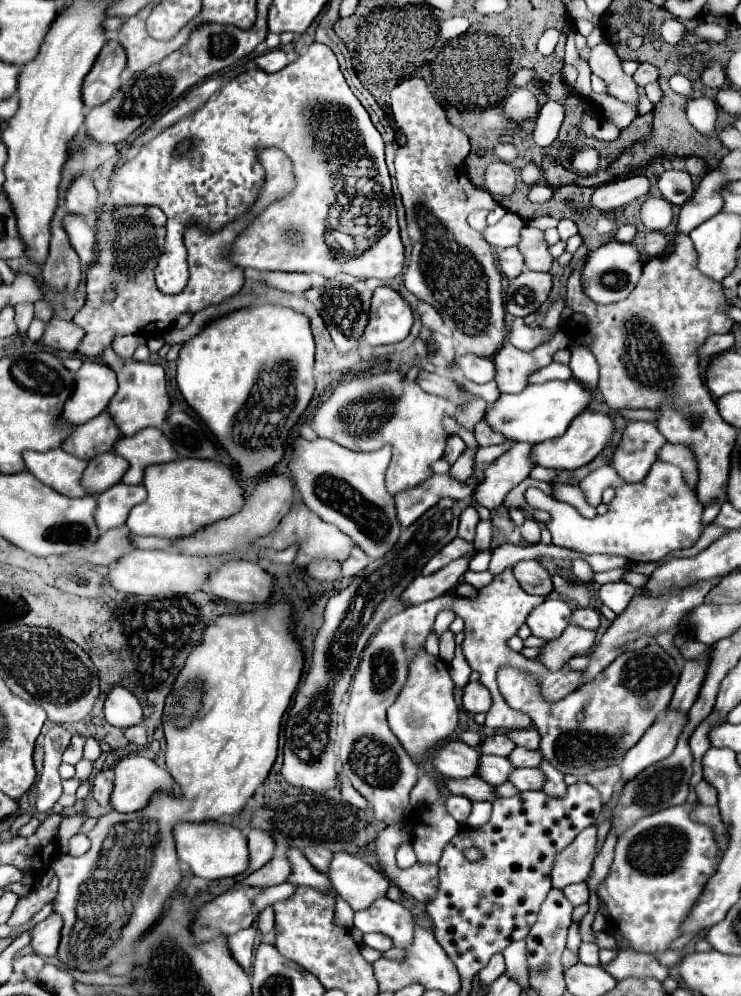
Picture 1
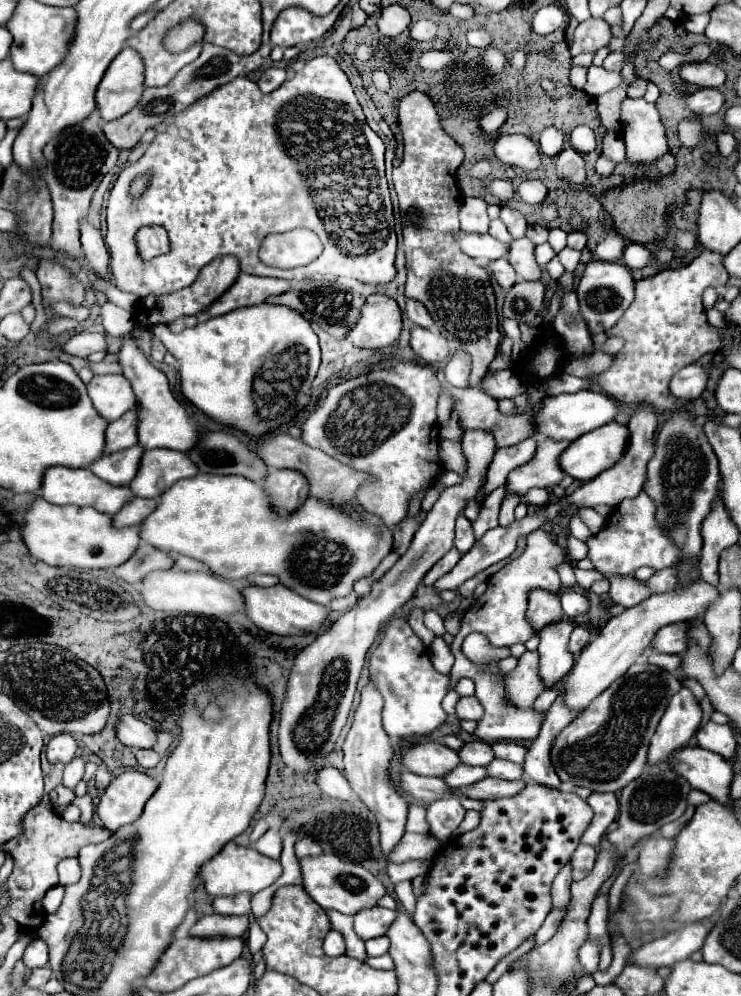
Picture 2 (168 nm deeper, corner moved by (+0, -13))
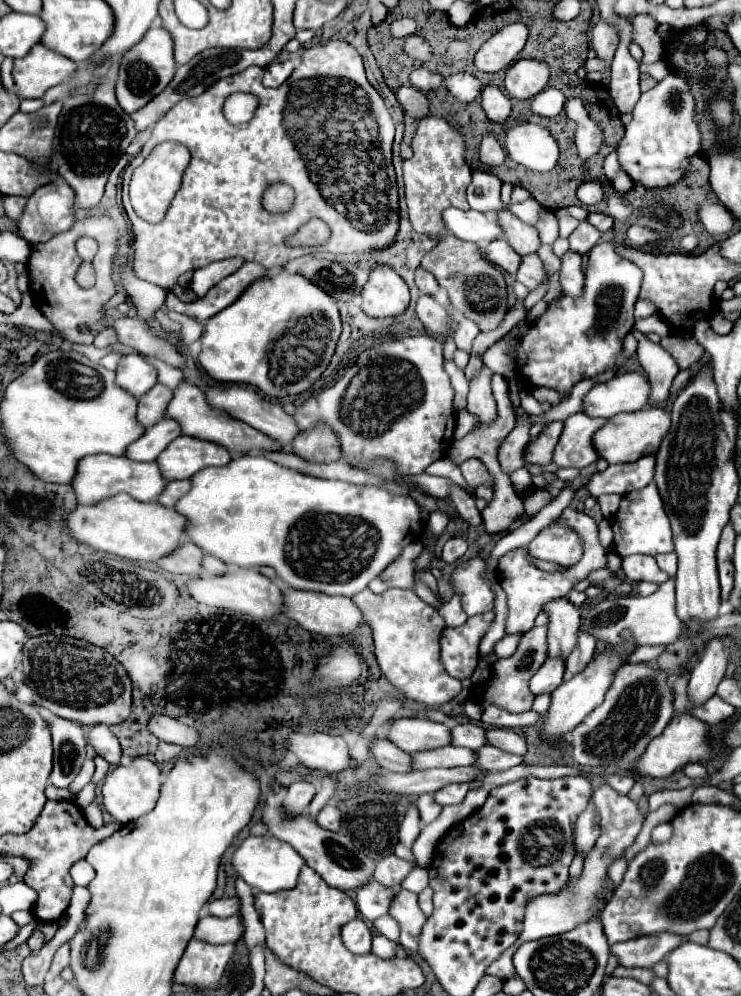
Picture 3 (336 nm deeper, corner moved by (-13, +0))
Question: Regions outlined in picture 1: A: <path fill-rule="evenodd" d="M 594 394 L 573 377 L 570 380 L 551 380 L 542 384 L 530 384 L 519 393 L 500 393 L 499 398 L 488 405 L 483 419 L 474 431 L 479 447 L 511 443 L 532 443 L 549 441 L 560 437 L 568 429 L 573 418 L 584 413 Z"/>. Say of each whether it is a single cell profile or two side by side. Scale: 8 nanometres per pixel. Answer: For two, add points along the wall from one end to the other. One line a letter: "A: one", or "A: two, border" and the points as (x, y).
A: two, border (483, 418), (492, 429), (500, 433), (507, 440)

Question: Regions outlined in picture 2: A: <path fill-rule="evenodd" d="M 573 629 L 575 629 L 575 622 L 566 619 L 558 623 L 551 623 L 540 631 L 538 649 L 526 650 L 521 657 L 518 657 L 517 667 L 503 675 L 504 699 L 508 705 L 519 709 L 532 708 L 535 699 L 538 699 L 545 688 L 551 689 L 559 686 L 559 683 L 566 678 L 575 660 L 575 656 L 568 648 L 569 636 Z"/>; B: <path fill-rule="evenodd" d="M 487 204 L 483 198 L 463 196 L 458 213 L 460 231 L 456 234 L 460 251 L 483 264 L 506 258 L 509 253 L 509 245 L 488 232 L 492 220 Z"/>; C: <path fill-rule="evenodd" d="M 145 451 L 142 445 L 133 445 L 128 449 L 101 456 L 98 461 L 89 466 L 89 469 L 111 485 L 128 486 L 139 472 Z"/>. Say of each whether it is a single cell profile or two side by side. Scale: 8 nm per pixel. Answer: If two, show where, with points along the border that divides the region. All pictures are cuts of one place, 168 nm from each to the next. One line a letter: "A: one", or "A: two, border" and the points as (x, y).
A: two, border (537, 650), (539, 655), (537, 674), (545, 687)
B: two, border (460, 230), (475, 233), (487, 232)
C: one

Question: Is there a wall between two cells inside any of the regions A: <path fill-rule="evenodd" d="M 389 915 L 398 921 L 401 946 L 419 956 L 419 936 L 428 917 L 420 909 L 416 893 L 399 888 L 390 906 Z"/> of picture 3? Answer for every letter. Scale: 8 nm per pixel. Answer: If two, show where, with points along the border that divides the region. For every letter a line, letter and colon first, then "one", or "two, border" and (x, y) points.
A: one

